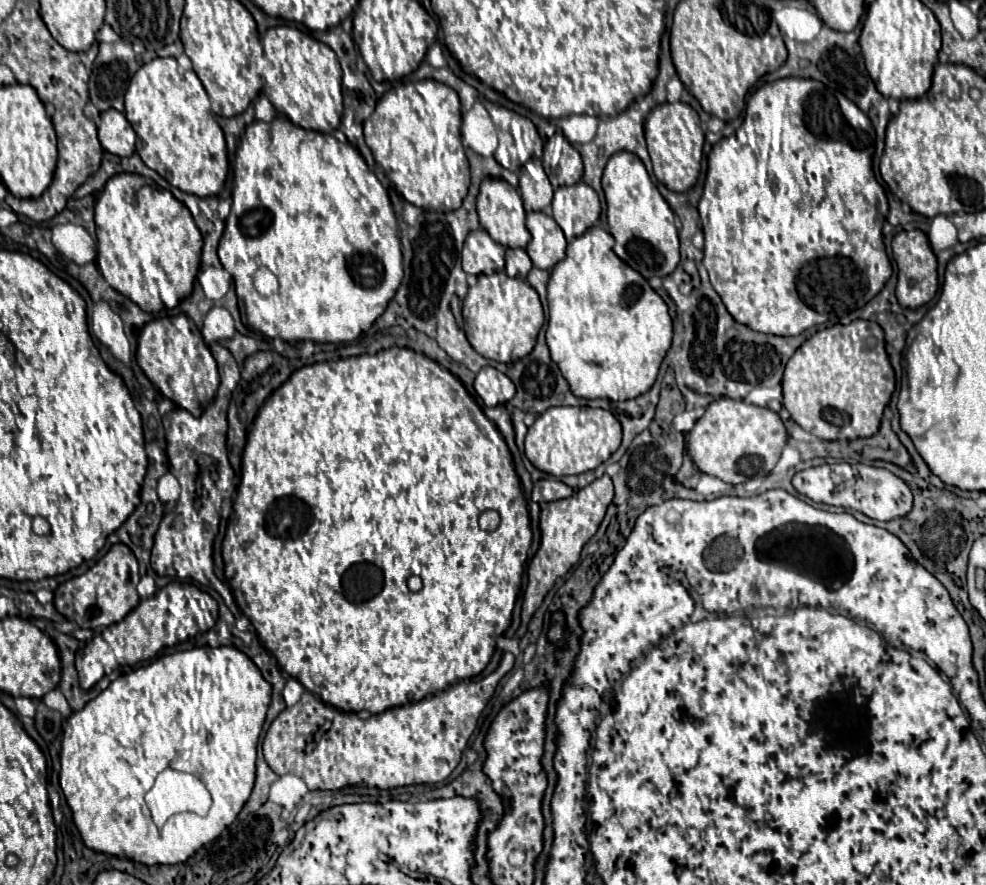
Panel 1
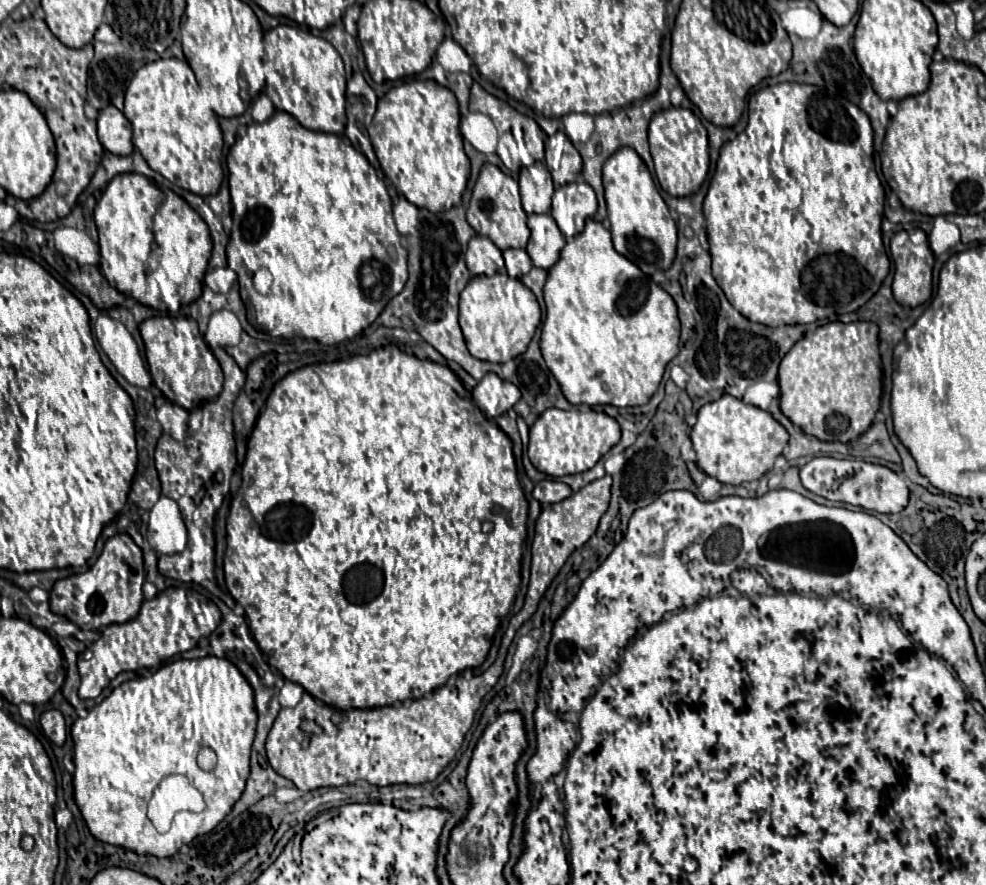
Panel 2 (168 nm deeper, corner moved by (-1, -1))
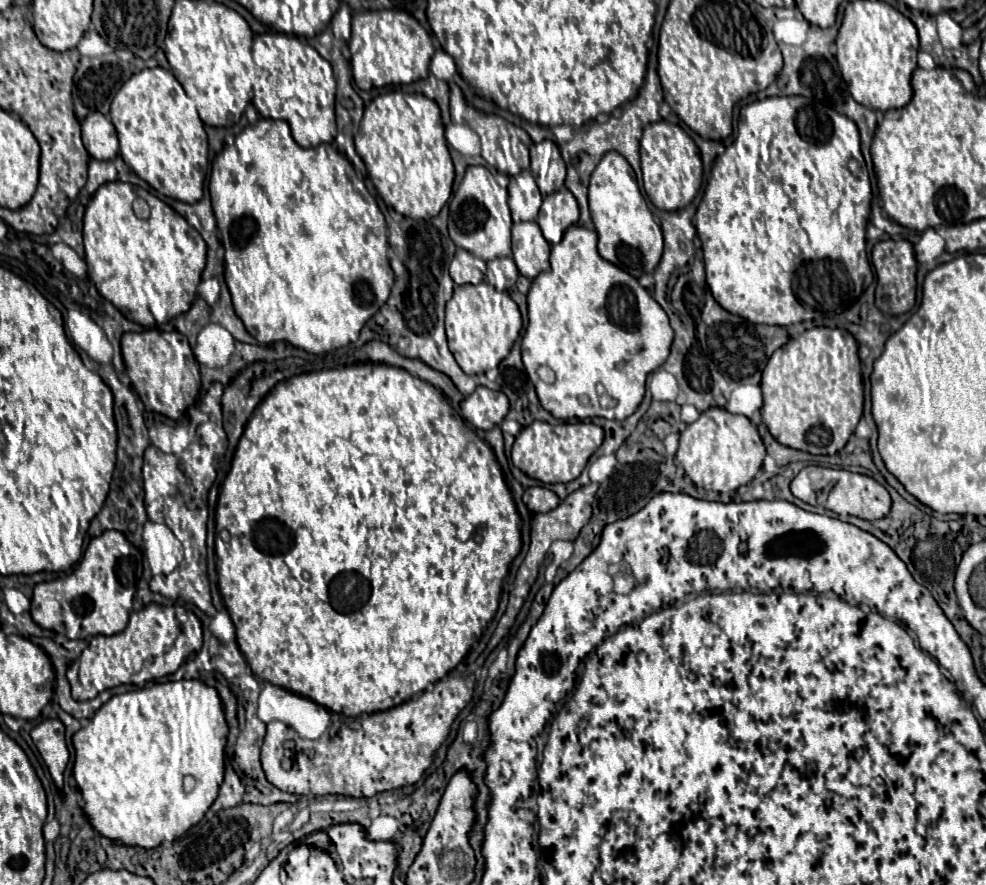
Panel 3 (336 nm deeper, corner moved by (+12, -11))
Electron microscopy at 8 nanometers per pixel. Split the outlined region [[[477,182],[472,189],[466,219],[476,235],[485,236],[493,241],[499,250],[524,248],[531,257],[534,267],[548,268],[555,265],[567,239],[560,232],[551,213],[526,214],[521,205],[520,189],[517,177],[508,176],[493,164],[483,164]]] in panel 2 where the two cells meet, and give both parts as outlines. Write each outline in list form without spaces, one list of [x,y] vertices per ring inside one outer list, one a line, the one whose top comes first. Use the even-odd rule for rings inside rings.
[[[483,164],[480,169],[477,182],[472,189],[469,207],[466,211],[466,219],[475,230],[476,235],[485,236],[493,241],[499,250],[509,248],[526,249],[530,238],[527,227],[528,214],[523,210],[520,198],[520,189],[517,177],[508,176],[499,167],[493,164]]]
[[[551,213],[528,214],[527,227],[530,238],[526,252],[531,257],[534,267],[548,268],[555,265],[560,258],[560,252],[567,239],[560,232]]]

